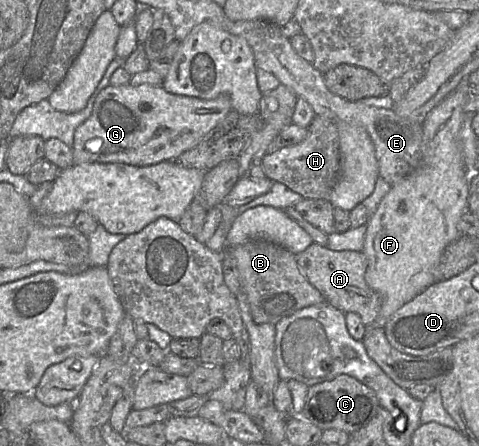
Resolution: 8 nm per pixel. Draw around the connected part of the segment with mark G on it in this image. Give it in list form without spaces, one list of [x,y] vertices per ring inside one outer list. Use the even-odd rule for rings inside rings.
[[[162,85],[111,86],[96,97],[91,116],[74,133],[73,165],[124,163],[149,166],[176,160],[232,111],[227,94],[206,100],[167,92]]]

